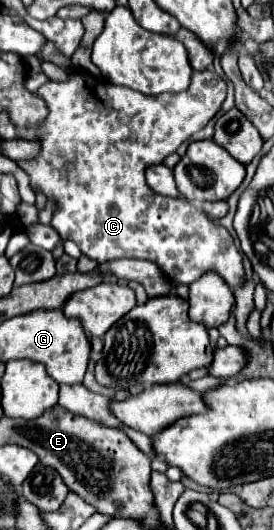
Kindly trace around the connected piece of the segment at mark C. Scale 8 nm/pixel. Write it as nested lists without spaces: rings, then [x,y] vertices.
[[[72,69],[66,81],[48,81],[34,95],[44,99],[48,117],[38,127],[16,127],[16,137],[38,141],[40,153],[34,159],[16,163],[28,173],[32,191],[40,191],[56,203],[50,225],[60,233],[64,241],[74,241],[86,257],[98,263],[120,257],[152,261],[160,267],[166,279],[174,281],[174,285],[190,285],[206,271],[218,271],[230,289],[242,281],[242,257],[226,227],[212,223],[194,201],[152,193],[144,177],[144,171],[150,165],[158,165],[164,161],[164,157],[176,153],[176,149],[186,139],[204,129],[206,123],[220,111],[226,99],[226,81],[222,77],[210,69],[194,71],[192,83],[186,91],[152,97],[128,87],[112,85],[102,77],[92,77],[82,69]]]

